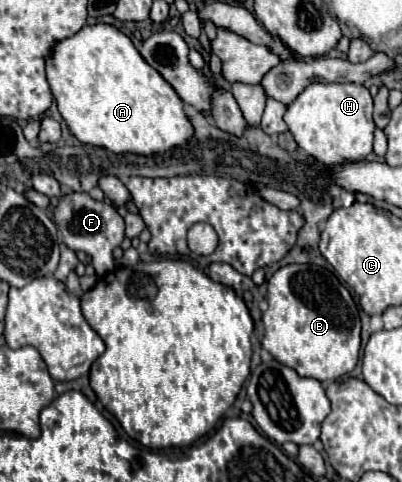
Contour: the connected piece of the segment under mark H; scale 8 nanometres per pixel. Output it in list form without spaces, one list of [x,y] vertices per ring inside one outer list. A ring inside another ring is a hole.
[[[312,83],[288,105],[284,121],[298,147],[322,165],[334,167],[364,161],[372,153],[376,125],[372,119],[372,95],[364,85]]]

